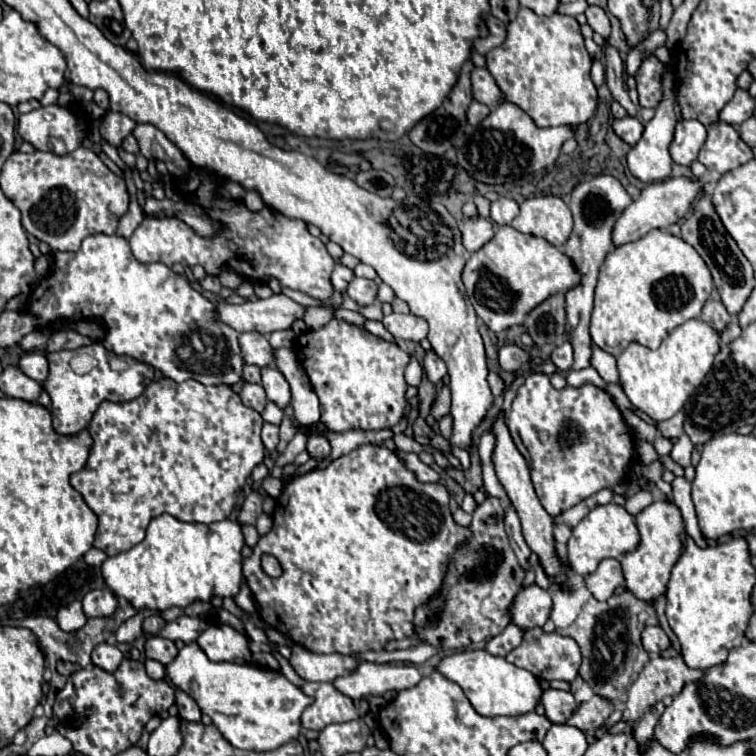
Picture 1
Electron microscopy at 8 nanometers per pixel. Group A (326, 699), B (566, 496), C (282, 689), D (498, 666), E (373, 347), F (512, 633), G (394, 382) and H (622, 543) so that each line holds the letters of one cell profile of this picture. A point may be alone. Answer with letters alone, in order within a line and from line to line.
A
B
C
D
E G
F
H

